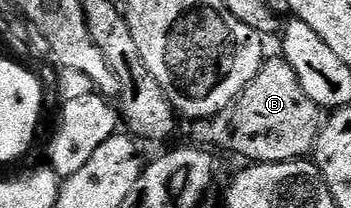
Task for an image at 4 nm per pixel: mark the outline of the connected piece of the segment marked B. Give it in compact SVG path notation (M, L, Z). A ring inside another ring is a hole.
M275 54L275 57L264 59L261 70L257 74L257 78L253 78L253 82L249 82L249 86L245 86L245 90L229 107L221 110L209 120L196 120L190 125L191 132L196 136L198 143L203 146L214 146L216 149L224 148L227 152L236 152L239 156L248 156L248 161L256 164L276 164L277 162L289 162L290 160L301 160L310 157L315 150L315 143L319 137L319 130L325 123L324 109L317 106L317 102L313 102L313 98L309 98L309 94L305 94L305 90L301 90L301 82L297 82L297 73L294 72L293 66L289 66L289 62L284 60L282 55Z

